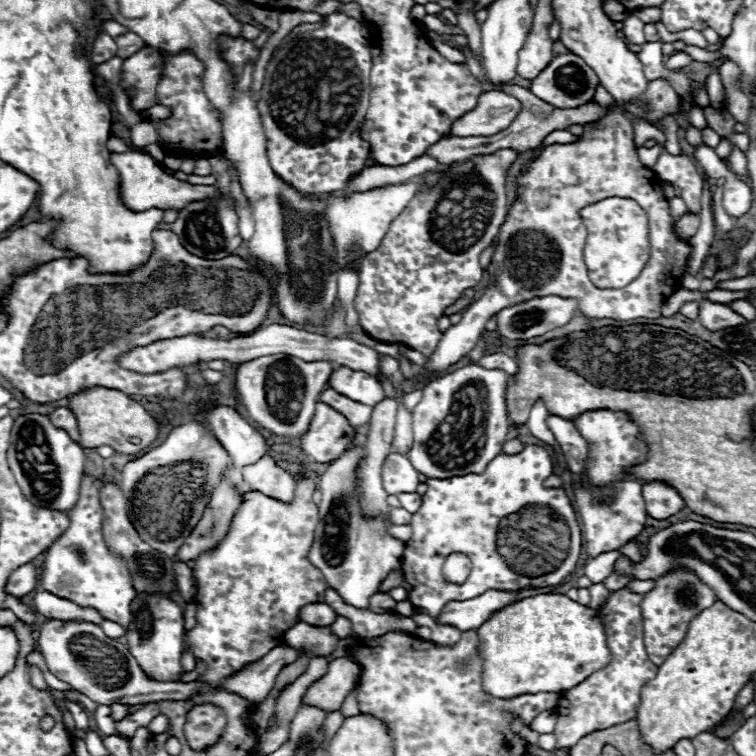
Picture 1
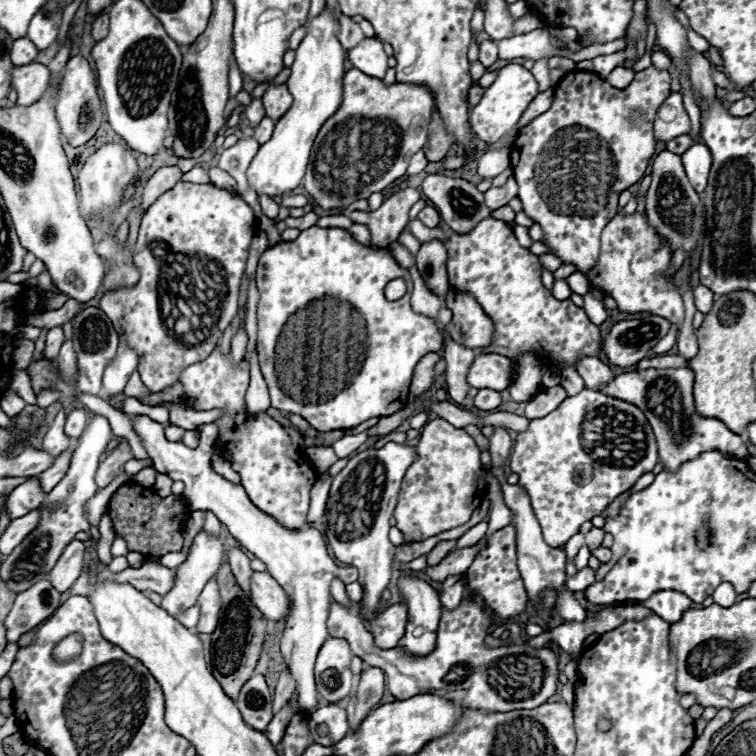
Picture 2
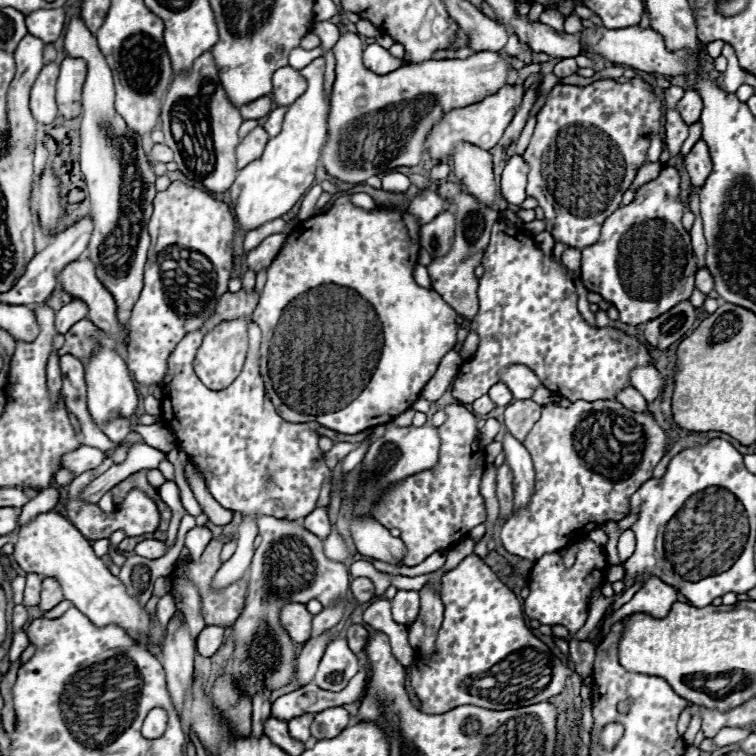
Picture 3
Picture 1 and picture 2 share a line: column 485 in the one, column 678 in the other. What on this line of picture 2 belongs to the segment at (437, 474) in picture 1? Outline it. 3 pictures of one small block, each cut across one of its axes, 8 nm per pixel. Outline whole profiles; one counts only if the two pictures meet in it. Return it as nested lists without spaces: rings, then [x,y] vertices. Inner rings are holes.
[[[688,366],[662,368],[662,370],[648,368],[648,370],[618,374],[598,390],[606,396],[634,404],[646,414],[658,442],[658,460],[664,464],[666,472],[676,472],[684,462],[690,462],[698,454],[708,450],[722,452],[724,456],[746,458],[746,444],[740,434],[730,432],[724,426],[724,422],[716,418],[704,418],[698,414],[692,396],[692,384],[694,384],[694,372]]]

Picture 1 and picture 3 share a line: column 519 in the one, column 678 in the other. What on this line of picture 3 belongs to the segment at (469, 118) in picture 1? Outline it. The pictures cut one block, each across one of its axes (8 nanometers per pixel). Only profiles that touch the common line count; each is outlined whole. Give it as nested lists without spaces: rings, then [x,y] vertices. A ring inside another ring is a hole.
[[[686,90],[686,94],[682,96],[682,100],[676,104],[676,110],[680,112],[682,120],[690,126],[694,122],[700,120],[700,112],[702,112],[702,100],[698,96],[698,92],[694,90]]]

